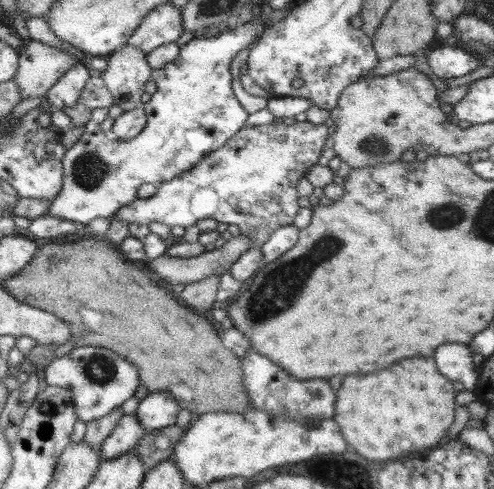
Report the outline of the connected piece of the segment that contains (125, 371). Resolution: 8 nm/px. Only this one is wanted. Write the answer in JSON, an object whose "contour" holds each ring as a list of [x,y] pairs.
{"contour":[[[82,345],[63,356],[58,353],[45,368],[45,381],[72,393],[77,418],[85,423],[106,416],[114,408],[121,408],[140,386],[138,370],[126,358],[107,348]]]}

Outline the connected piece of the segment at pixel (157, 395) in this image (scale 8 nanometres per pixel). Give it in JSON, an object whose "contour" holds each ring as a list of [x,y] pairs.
{"contour":[[[149,392],[139,401],[136,418],[145,433],[174,425],[180,406],[170,392]]]}

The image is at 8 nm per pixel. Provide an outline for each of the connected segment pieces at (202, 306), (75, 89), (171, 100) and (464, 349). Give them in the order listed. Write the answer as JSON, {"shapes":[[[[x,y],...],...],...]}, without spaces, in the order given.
{"shapes":[[[[220,275],[206,276],[202,280],[185,284],[181,293],[176,296],[185,306],[195,312],[204,312],[213,309],[212,304],[216,302]]],[[[83,63],[72,65],[72,68],[66,70],[64,75],[50,88],[45,100],[52,103],[54,110],[77,104],[80,92],[82,92],[93,73]]],[[[261,17],[215,38],[196,35],[180,46],[178,56],[170,64],[152,71],[151,80],[158,89],[142,105],[146,124],[133,139],[120,140],[112,129],[102,131],[100,112],[91,112],[84,133],[62,159],[62,188],[50,201],[48,216],[84,225],[94,218],[110,219],[120,208],[137,199],[140,185],[170,181],[192,170],[208,153],[222,148],[245,126],[249,115],[233,94],[230,63],[270,26],[268,19]]],[[[442,344],[434,352],[434,360],[438,370],[448,380],[458,380],[464,389],[474,392],[478,383],[478,372],[474,370],[472,352],[469,345]]]]}

